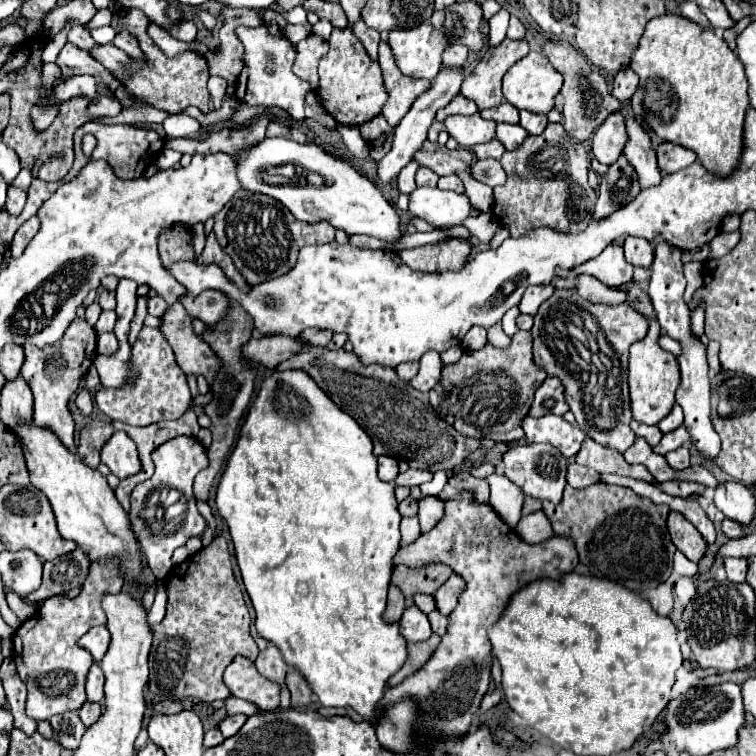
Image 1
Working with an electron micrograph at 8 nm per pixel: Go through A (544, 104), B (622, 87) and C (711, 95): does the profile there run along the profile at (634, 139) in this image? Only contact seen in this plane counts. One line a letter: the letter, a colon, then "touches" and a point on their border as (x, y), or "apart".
A: apart
B: apart
C: touches (641, 119)

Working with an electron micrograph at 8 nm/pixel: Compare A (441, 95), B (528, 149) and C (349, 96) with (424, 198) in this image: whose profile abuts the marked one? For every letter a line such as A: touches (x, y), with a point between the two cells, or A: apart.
A: apart
B: apart
C: apart

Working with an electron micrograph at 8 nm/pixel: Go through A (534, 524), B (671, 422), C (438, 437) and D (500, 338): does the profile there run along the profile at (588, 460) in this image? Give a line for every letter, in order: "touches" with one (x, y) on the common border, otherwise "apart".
A: apart
B: apart
C: apart
D: apart

